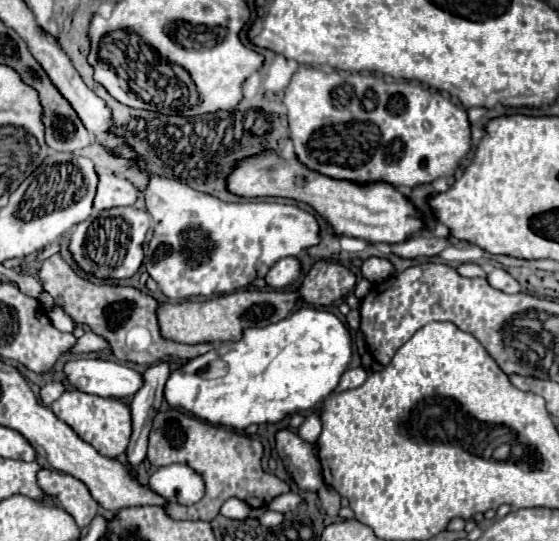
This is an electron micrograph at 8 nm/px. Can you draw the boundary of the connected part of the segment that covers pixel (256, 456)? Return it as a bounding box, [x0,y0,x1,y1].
[148,408,290,522]

